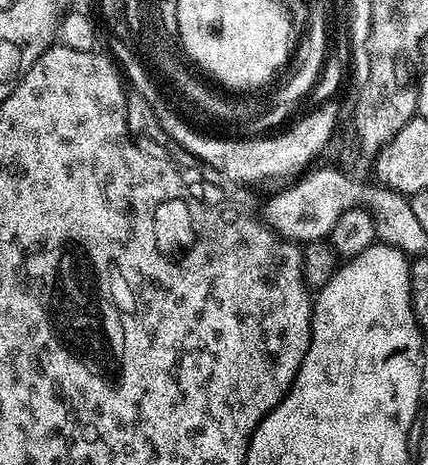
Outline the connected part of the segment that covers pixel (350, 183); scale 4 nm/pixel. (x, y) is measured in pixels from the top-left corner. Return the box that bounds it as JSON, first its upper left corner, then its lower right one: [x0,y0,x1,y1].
[260,169,371,244]

